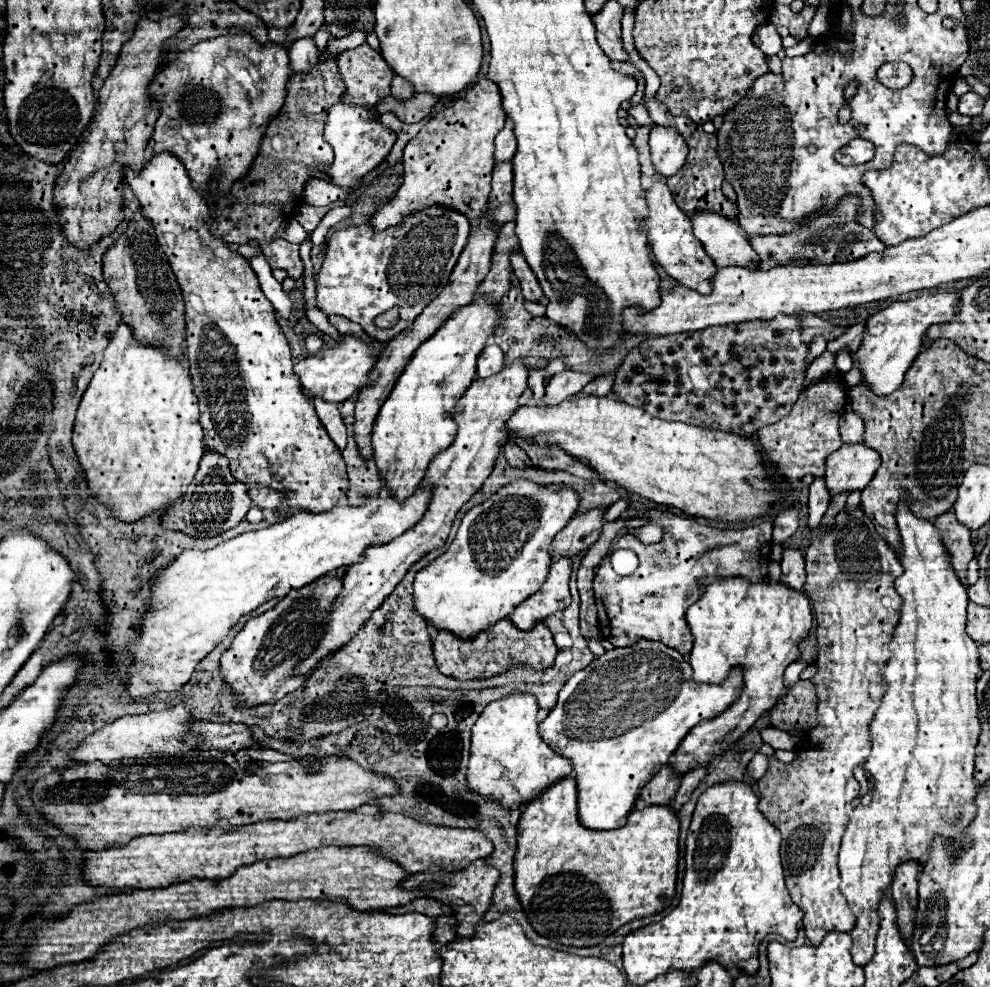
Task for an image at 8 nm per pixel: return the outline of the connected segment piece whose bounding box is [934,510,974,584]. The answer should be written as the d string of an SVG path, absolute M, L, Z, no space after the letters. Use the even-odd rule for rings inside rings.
M948 510L944 514L940 514L934 524L938 526L938 530L944 534L944 544L952 554L952 564L954 570L958 572L962 584L966 584L966 568L968 562L974 558L974 548L972 548L972 540L970 540L970 530L958 522L954 510Z

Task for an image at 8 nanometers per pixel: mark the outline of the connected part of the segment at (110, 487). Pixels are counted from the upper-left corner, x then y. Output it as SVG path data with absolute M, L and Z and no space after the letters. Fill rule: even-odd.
M120 322L114 338L104 350L100 368L94 372L94 378L82 396L72 436L74 450L86 472L92 494L110 506L114 518L126 522L140 520L154 510L166 510L184 494L194 480L206 450L198 416L198 396L194 394L188 360L168 356L162 346L138 342L132 328Z

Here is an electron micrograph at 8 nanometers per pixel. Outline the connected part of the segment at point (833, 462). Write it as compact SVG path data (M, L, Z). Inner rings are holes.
M862 442L842 444L826 458L826 486L832 496L844 490L866 488L878 466L880 456L870 446Z

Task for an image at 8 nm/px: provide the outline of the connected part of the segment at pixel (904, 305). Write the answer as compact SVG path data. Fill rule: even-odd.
M936 292L922 294L906 302L892 302L890 306L868 318L864 340L858 348L858 360L862 378L874 388L874 392L878 392L878 396L886 396L902 384L906 370L922 350L926 330L932 324L950 322L958 314L958 306L960 292Z

